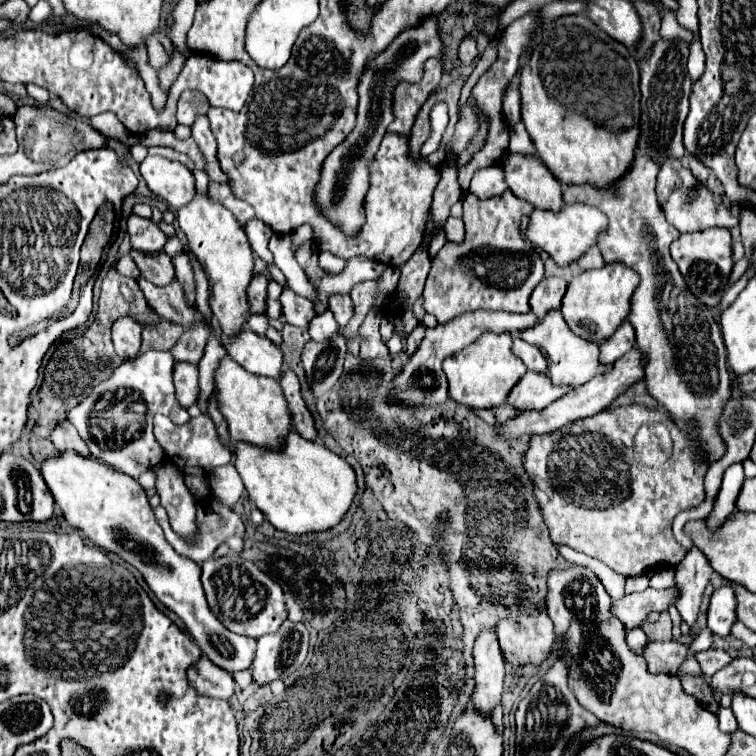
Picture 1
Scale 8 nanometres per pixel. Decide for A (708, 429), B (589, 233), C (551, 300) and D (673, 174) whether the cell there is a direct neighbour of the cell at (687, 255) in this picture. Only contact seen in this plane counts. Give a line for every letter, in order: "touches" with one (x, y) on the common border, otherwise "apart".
A: touches (683, 277)
B: apart
C: apart
D: touches (705, 229)

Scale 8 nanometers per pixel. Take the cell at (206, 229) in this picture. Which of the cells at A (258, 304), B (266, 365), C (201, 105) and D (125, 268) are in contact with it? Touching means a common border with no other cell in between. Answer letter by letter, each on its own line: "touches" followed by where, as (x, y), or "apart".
A: touches (248, 296)
B: touches (233, 333)
C: apart
D: apart

